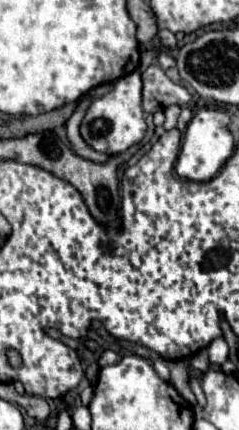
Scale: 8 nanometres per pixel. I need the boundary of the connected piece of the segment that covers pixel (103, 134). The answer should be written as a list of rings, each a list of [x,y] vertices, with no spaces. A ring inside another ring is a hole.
[[[130,73],[122,79],[116,81],[116,87],[108,91],[102,97],[92,99],[82,125],[80,133],[88,145],[92,145],[96,151],[116,155],[120,151],[126,151],[128,147],[136,145],[144,133],[146,133],[146,123],[144,123],[144,111],[142,111],[142,77],[140,73]]]

